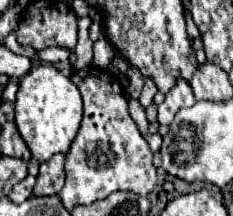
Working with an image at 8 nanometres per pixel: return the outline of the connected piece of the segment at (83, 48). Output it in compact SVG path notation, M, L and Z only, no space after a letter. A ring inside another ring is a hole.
M90 17L78 19L78 40L74 51L77 61L73 65L74 70L81 70L92 65L93 42L89 38L89 27L92 24Z

